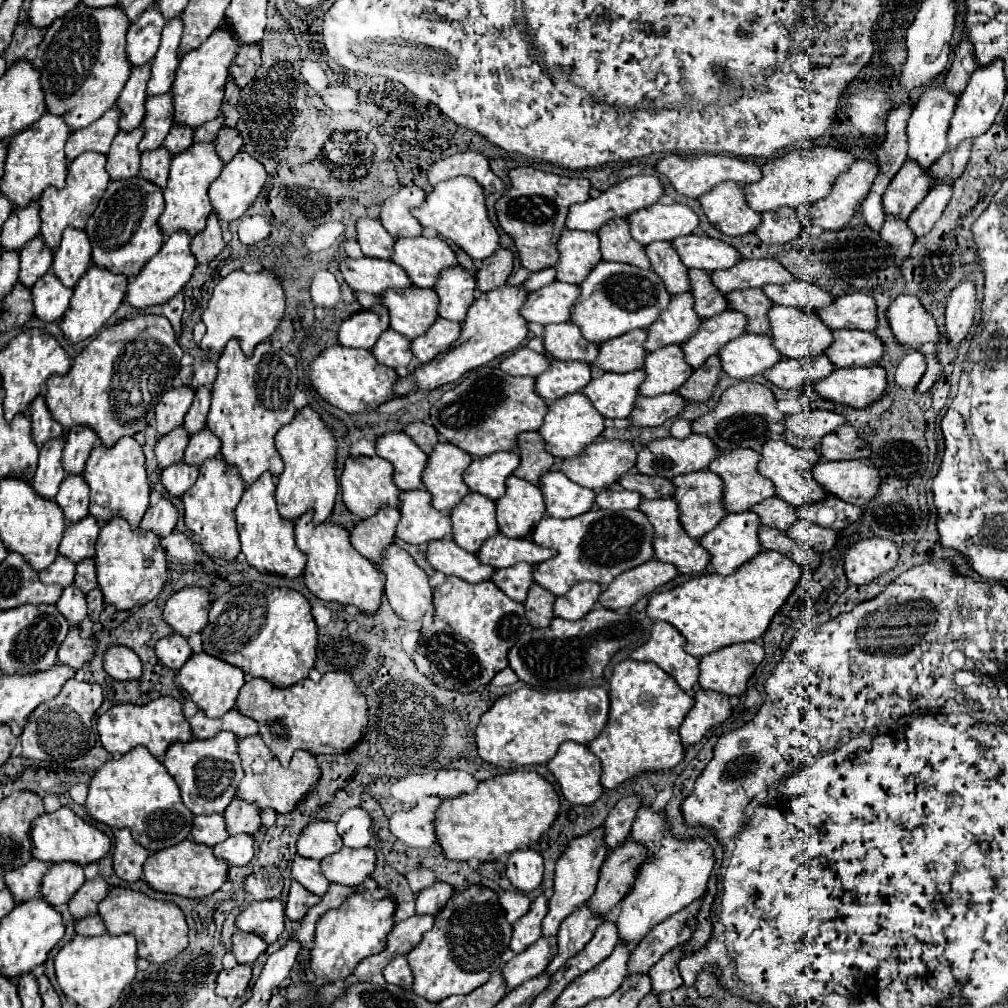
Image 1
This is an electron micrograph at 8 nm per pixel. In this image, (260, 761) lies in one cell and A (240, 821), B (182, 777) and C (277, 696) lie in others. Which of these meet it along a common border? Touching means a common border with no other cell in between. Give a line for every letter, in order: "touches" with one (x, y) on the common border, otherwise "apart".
A: touches (248, 802)
B: touches (241, 768)
C: touches (292, 755)

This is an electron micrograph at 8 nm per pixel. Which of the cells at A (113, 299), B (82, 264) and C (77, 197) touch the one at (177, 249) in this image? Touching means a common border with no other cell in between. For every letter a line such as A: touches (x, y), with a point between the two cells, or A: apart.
A: touches (126, 289)
B: apart
C: apart

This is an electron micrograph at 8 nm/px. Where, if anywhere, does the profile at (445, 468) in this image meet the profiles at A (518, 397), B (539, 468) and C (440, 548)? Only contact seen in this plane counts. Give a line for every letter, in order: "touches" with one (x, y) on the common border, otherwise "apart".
A: touches (457, 447)
B: apart
C: apart

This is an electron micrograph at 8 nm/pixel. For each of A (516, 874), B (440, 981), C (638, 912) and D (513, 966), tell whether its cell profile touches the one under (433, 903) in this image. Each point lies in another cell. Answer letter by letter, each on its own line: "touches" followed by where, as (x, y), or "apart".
A: apart
B: touches (445, 904)
C: apart
D: apart

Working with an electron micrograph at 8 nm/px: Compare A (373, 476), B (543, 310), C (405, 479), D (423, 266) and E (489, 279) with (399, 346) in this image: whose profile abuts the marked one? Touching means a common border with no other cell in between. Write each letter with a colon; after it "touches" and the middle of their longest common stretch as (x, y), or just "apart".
A: apart
B: apart
C: apart
D: apart
E: apart

